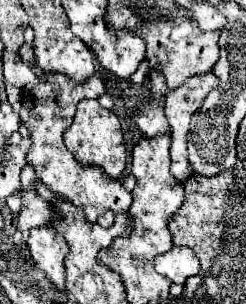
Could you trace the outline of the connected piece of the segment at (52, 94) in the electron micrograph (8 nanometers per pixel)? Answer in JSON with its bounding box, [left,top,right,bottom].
[20,72,132,222]

